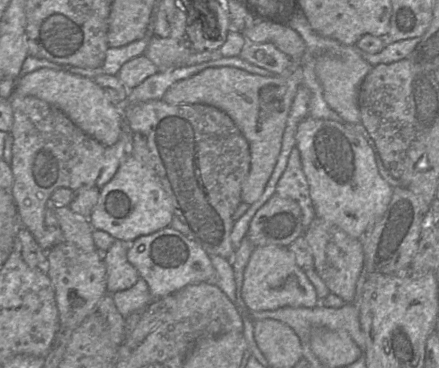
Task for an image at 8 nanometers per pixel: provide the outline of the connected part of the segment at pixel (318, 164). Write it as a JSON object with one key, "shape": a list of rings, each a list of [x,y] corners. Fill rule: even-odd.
{"shape":[[[307,116],[297,127],[296,147],[310,186],[315,216],[361,239],[387,210],[393,190],[380,175],[366,139],[339,122]]]}

